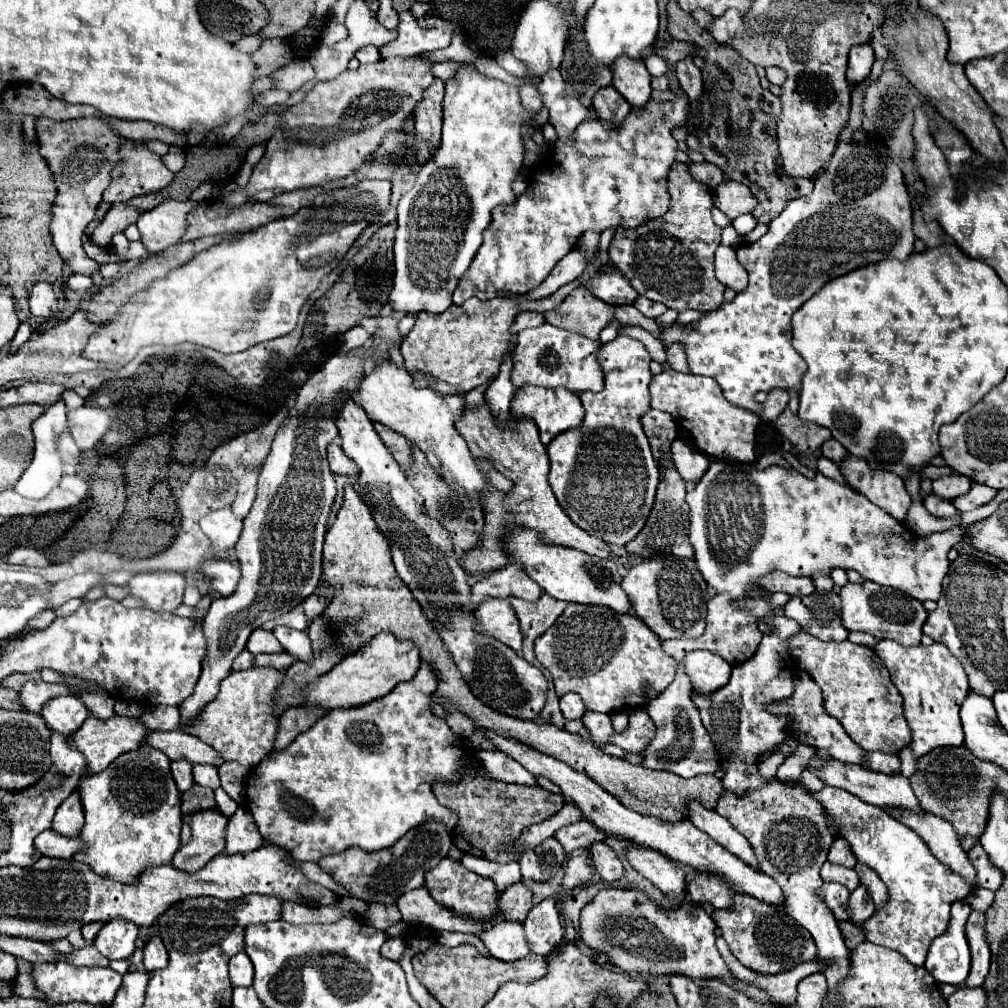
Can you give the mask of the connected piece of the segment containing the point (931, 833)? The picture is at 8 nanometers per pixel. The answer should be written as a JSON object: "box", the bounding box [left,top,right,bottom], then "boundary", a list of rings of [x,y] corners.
{"box":[889,812,977,890],"boundary":[[[889,812],[889,814],[893,814],[899,822],[913,828],[927,842],[937,860],[941,860],[957,874],[961,874],[973,886],[973,890],[977,888],[975,868],[969,862],[967,852],[961,848],[961,842],[947,820],[941,820],[929,812],[925,812],[925,816],[913,816],[913,812]]]}

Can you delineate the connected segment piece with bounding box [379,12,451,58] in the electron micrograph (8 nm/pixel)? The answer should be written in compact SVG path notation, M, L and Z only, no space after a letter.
M401 12L399 14L399 36L383 44L379 48L381 58L393 58L393 56L417 56L421 52L429 50L439 50L447 48L451 42L451 30L449 28L433 28L433 30L423 30L417 28L415 18L411 12Z

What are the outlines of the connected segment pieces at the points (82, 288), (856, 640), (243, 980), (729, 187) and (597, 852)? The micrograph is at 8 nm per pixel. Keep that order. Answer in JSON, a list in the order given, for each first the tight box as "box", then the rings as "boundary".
[{"box":[67,274,93,294],"boundary":[[[71,274],[69,278],[67,278],[67,284],[69,284],[69,288],[71,290],[75,290],[75,292],[81,292],[81,294],[89,294],[91,290],[93,290],[93,282],[91,282],[91,278],[89,276],[81,276],[81,274]]]},{"box":[848,632,877,647],"boundary":[[[850,632],[848,640],[854,644],[859,644],[867,647],[874,647],[877,643],[874,636],[865,634],[865,632]]]},{"box":[229,952,253,986],"boundary":[[[239,952],[229,960],[229,976],[233,986],[251,986],[253,984],[253,964],[245,952]]]},{"box":[713,180,757,220],"boundary":[[[723,180],[713,190],[713,200],[715,200],[715,206],[729,220],[735,220],[741,214],[749,214],[757,206],[757,198],[753,196],[753,192],[749,192],[749,186],[737,184],[733,180]]]},{"box":[589,842,623,882],"boundary":[[[595,842],[589,848],[589,854],[593,858],[595,870],[601,874],[603,880],[613,882],[613,880],[623,876],[623,864],[621,864],[621,860],[617,858],[617,854],[605,842]]]}]

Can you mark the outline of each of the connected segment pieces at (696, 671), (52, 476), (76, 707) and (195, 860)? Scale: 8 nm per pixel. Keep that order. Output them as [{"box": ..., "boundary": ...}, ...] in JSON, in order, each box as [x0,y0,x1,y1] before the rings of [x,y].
[{"box":[685,650,731,692],"boundary":[[[695,650],[685,656],[685,672],[697,692],[715,692],[731,678],[731,664],[709,650]]]},{"box":[15,400,67,500],"boundary":[[[59,400],[57,404],[49,406],[33,424],[31,424],[31,430],[33,430],[33,438],[35,438],[35,454],[33,454],[33,460],[27,468],[27,472],[21,476],[21,480],[15,484],[15,490],[25,496],[25,498],[31,498],[31,500],[41,500],[45,498],[61,480],[61,458],[59,458],[59,452],[57,452],[57,438],[61,432],[67,430],[67,406],[63,400]]]},{"box":[41,694,89,736],"boundary":[[[67,694],[67,696],[55,696],[53,700],[49,700],[41,710],[41,716],[45,718],[51,730],[69,736],[77,728],[81,728],[81,724],[89,716],[89,710],[83,706],[83,702],[77,696]]]},{"box":[173,808,229,872],"boundary":[[[213,808],[213,812],[197,812],[191,818],[193,836],[173,858],[173,866],[183,872],[201,870],[213,856],[225,850],[225,824],[229,818],[219,808]]]}]

